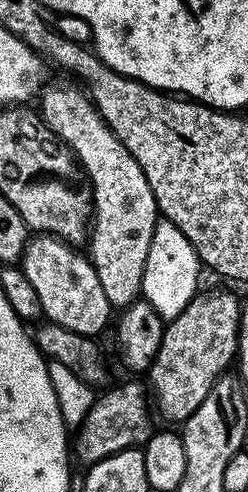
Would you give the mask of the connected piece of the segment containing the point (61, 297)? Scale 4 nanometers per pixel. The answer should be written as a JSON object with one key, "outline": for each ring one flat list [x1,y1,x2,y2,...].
{"outline":[[33,236,25,246,25,254,19,265,31,288,35,288,42,315,48,321,59,324,64,330,90,336,97,336,108,322,110,325,111,307,107,295,99,285,99,276,92,262,80,249,59,238]]}

